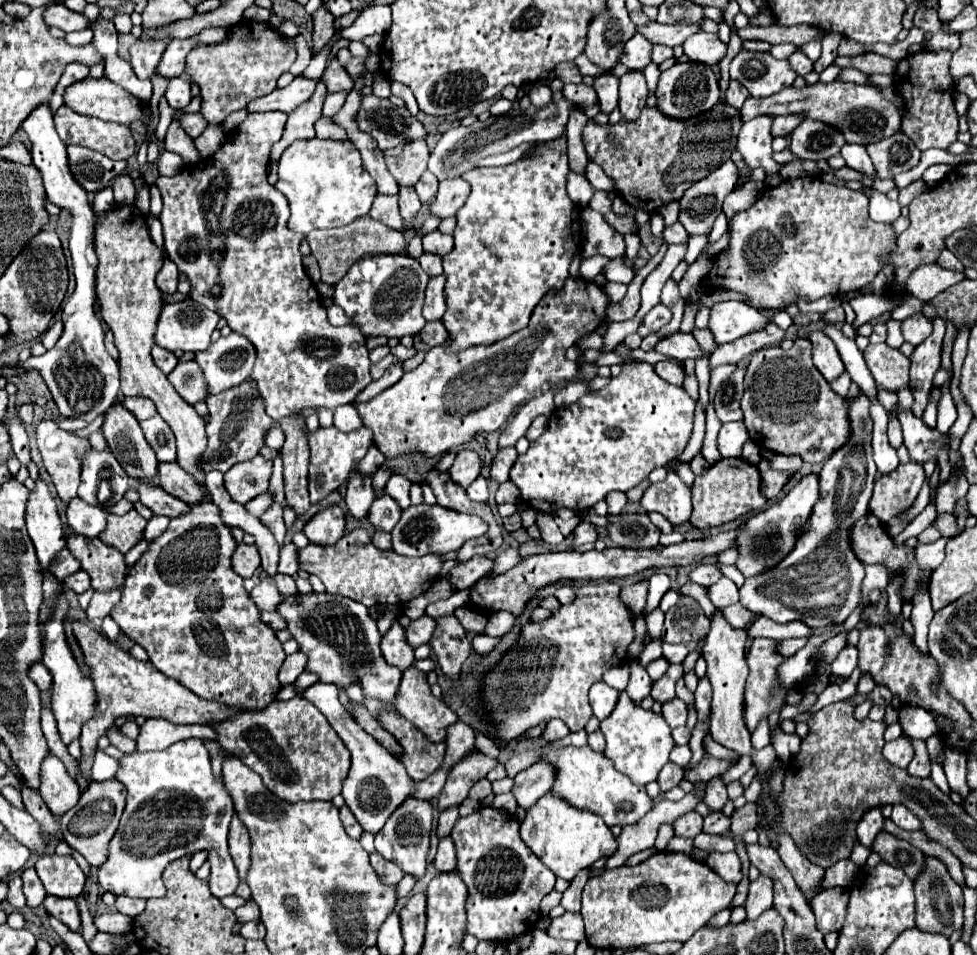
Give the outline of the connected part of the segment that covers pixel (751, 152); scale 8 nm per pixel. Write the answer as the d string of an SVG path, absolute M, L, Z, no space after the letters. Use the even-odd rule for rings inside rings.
M761 115L743 123L739 137L737 137L737 151L743 155L749 169L741 171L739 177L747 175L755 167L763 167L767 177L781 175L783 165L773 159L771 127L773 127L773 117L769 115Z

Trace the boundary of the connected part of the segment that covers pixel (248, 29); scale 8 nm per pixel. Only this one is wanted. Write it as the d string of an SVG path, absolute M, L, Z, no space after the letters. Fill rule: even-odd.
M243 19L231 29L223 43L197 45L187 55L185 71L191 75L191 81L201 87L201 115L207 123L219 125L229 113L245 109L249 101L271 93L277 87L277 79L289 71L293 61L295 49L291 43L285 43L285 39L269 25Z

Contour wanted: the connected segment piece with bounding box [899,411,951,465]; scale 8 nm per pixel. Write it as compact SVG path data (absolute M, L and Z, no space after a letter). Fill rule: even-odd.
M911 411L899 413L899 423L903 427L903 445L909 451L909 459L925 465L925 461L937 457L941 449L949 449L951 437L949 433L939 433L917 419Z

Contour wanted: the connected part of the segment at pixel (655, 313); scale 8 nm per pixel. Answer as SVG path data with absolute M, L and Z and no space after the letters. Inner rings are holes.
M659 303L659 305L655 305L655 307L645 315L643 323L645 323L645 327L649 327L651 331L659 331L661 327L665 327L665 325L671 321L671 317L673 317L671 309L665 307L663 303Z

